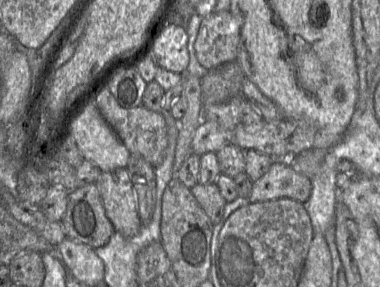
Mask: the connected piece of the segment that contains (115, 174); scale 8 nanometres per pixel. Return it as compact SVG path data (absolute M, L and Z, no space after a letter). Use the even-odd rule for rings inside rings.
M117 168L101 172L96 185L115 232L126 238L136 235L141 227L141 220L138 216L136 192L128 170Z

